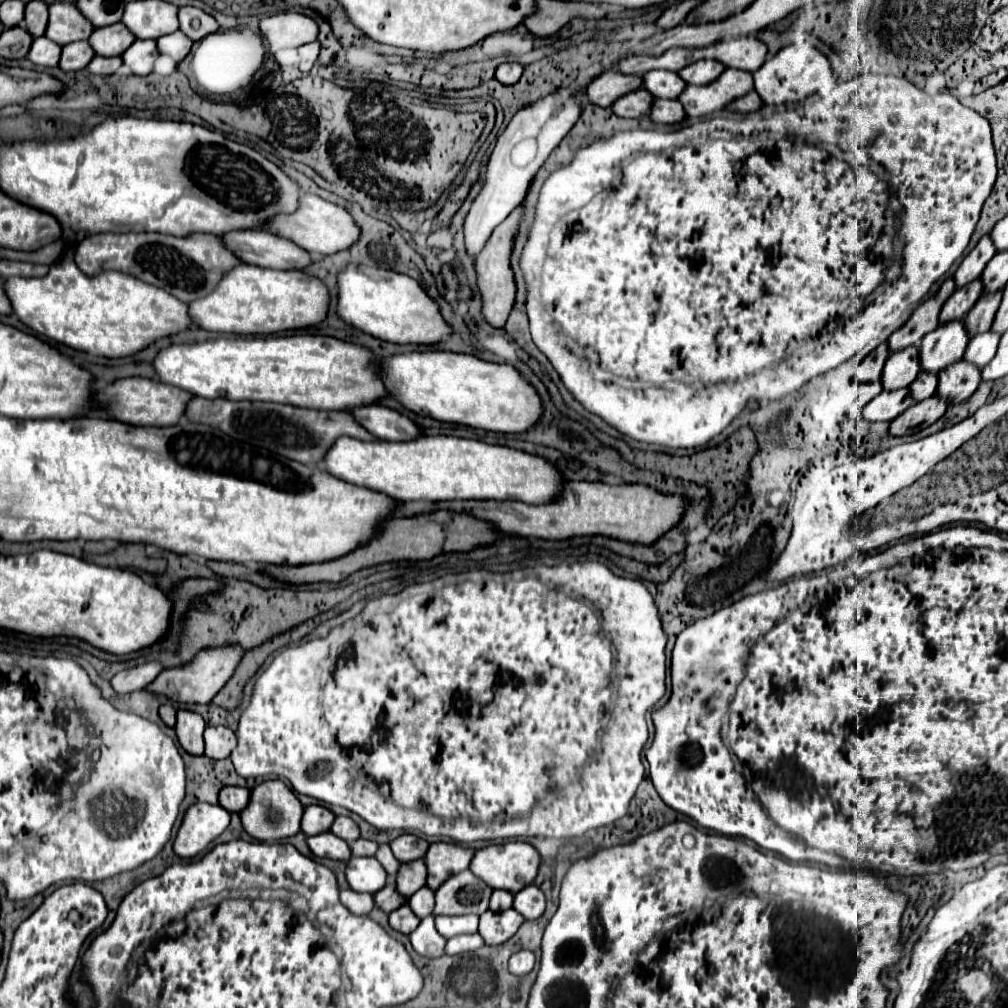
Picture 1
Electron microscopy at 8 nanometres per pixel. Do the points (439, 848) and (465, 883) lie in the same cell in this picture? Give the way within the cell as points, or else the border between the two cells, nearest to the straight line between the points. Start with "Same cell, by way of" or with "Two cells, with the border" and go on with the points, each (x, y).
Two cells, with the border (435, 891), (452, 875), (469, 869)

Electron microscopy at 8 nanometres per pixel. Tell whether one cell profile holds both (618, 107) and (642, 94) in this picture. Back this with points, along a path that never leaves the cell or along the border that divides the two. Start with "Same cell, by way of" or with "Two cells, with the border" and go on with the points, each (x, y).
Same cell, by way of (630, 101)

